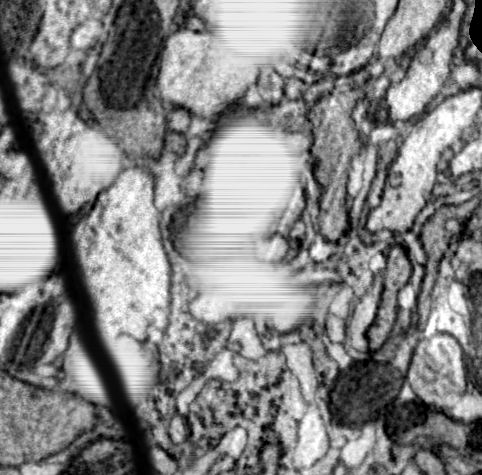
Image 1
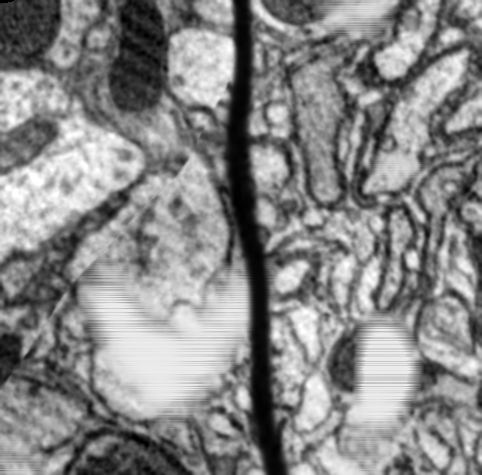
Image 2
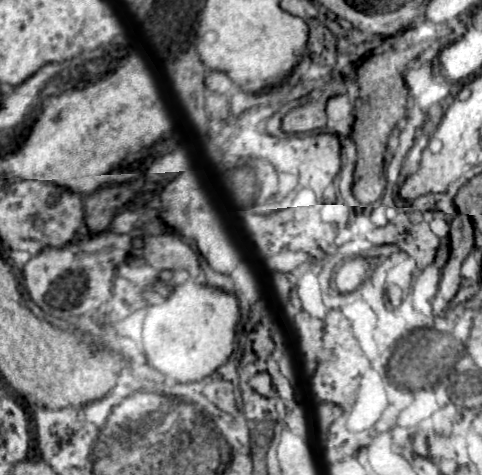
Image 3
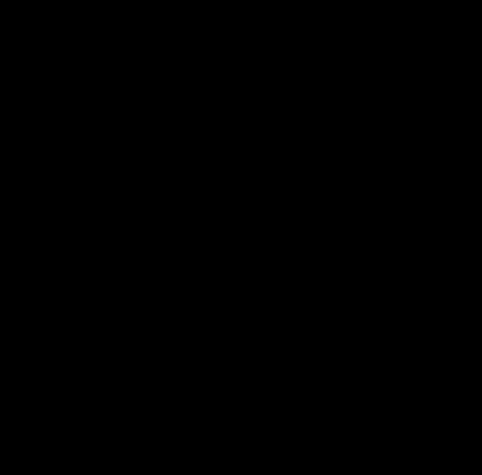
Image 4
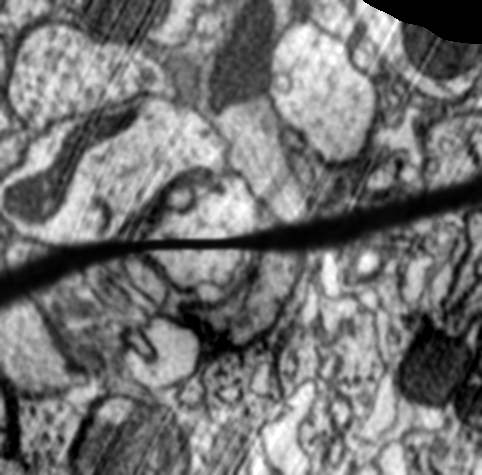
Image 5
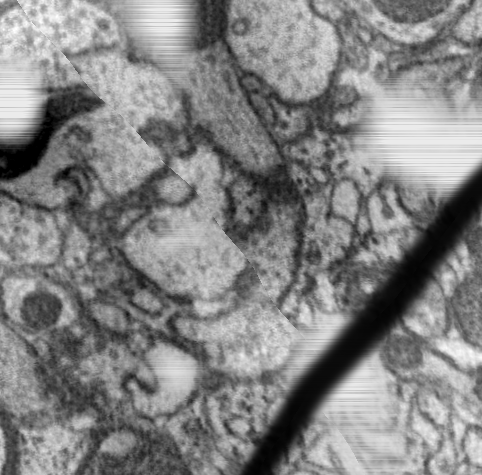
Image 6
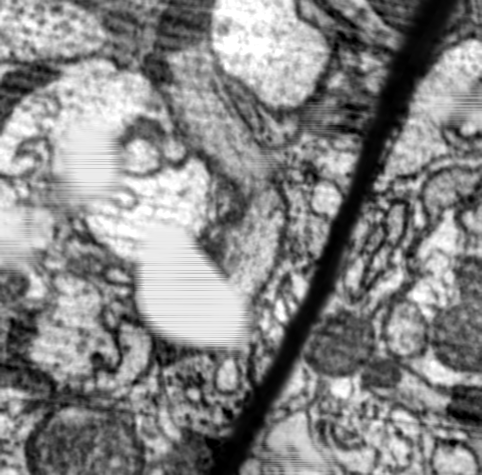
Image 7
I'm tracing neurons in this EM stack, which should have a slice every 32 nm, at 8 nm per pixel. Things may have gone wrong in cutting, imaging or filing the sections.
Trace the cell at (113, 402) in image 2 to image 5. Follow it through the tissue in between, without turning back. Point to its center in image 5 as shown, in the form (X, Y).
(177, 345)

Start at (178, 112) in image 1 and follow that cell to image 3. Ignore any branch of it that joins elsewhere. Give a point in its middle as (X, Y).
(217, 82)

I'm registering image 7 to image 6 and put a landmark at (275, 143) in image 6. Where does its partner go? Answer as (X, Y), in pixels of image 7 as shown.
(260, 146)

